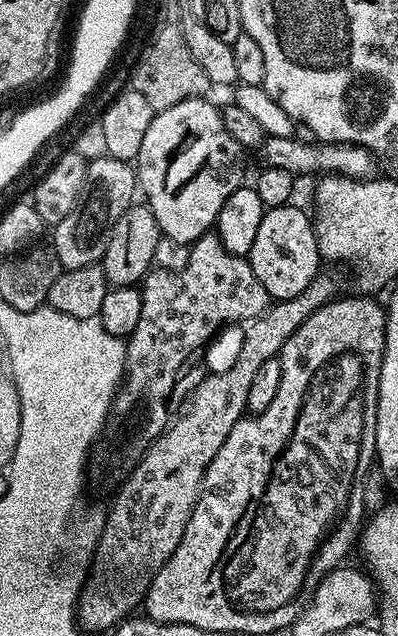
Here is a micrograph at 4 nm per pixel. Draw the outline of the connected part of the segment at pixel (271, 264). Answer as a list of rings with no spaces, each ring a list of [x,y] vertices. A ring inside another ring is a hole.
[[[294,205],[268,208],[259,221],[259,234],[255,237],[255,245],[251,245],[247,256],[251,269],[263,285],[270,300],[280,301],[293,299],[311,285],[311,281],[319,274],[319,265],[323,260],[317,248],[317,233],[314,220],[305,211]]]

